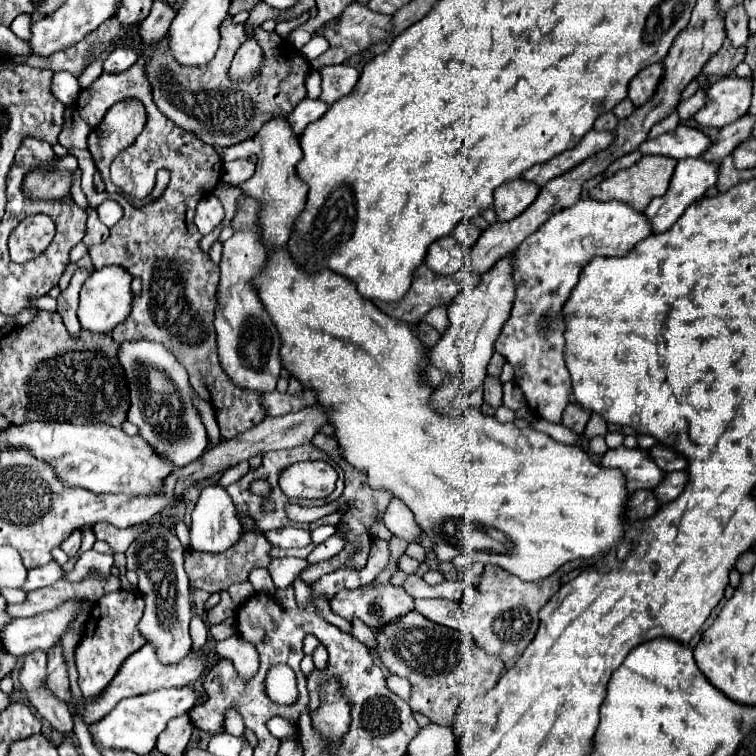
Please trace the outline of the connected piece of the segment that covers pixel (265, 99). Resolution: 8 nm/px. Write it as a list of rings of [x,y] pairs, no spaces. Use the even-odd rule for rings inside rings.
[[[227,18],[221,24],[221,46],[215,54],[215,58],[199,68],[187,68],[187,66],[179,66],[175,62],[175,58],[171,56],[169,46],[169,38],[163,38],[159,44],[155,44],[155,48],[151,48],[151,54],[147,60],[147,78],[153,86],[153,98],[155,104],[159,106],[159,110],[173,120],[177,126],[187,128],[187,132],[195,132],[205,144],[211,146],[235,146],[251,136],[255,136],[261,126],[265,122],[269,122],[275,116],[287,116],[307,94],[305,90],[305,78],[309,74],[309,62],[303,58],[303,54],[299,54],[299,50],[285,38],[277,36],[275,32],[265,32],[263,28],[255,28],[255,40],[259,42],[259,46],[263,48],[263,64],[259,68],[259,74],[249,82],[249,84],[229,84],[229,64],[237,52],[237,48],[245,42],[247,34],[245,34],[245,26],[243,24],[233,24],[231,18]]]

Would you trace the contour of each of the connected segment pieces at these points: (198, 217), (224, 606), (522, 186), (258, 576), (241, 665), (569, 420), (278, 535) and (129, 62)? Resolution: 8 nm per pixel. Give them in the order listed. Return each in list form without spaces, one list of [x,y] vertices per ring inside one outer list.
[[[207,194],[199,200],[197,212],[195,212],[195,224],[201,234],[209,234],[219,222],[223,220],[223,206],[219,198],[213,194]]]
[[[225,590],[225,592],[221,594],[221,602],[207,612],[207,620],[209,620],[209,624],[219,624],[219,622],[223,622],[225,618],[235,616],[235,612],[237,612],[237,604],[233,604],[229,592]]]
[[[513,180],[499,186],[493,194],[493,210],[499,222],[507,222],[519,216],[535,198],[539,188],[535,184],[527,184],[525,180]]]
[[[255,570],[255,572],[251,572],[251,576],[249,576],[249,582],[255,586],[255,590],[257,592],[265,592],[265,594],[275,594],[275,584],[273,584],[273,580],[271,580],[271,574],[269,574],[269,570]]]
[[[231,636],[223,642],[217,642],[213,652],[219,658],[227,658],[235,662],[237,672],[241,672],[241,676],[249,678],[255,676],[255,672],[259,670],[259,655],[252,644],[244,641],[239,636]]]
[[[569,404],[567,408],[565,408],[565,412],[563,412],[563,420],[561,420],[561,424],[563,426],[567,426],[569,430],[573,430],[575,434],[583,434],[583,430],[585,430],[585,424],[587,424],[587,420],[589,420],[589,412],[587,410],[583,410],[581,406],[573,406],[573,404]]]
[[[293,526],[269,530],[269,532],[265,532],[265,538],[267,538],[267,542],[271,542],[273,546],[279,546],[279,548],[303,548],[311,542],[309,530],[301,530],[301,528],[293,528]]]
[[[129,46],[115,48],[111,52],[111,56],[105,60],[103,70],[107,70],[107,72],[123,72],[123,70],[131,68],[137,62],[137,58],[139,58],[139,54]]]

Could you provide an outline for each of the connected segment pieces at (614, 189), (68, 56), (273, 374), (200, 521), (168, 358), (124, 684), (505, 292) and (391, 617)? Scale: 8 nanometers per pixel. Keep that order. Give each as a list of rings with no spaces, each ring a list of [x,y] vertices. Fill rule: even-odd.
[[[643,156],[635,166],[619,170],[617,174],[613,174],[611,178],[603,180],[599,186],[589,190],[589,198],[599,200],[599,202],[609,202],[609,200],[619,200],[625,204],[631,204],[635,210],[643,212],[643,208],[647,208],[647,204],[657,198],[663,196],[667,192],[669,180],[673,176],[675,170],[675,160],[665,158],[665,156]]]
[[[113,16],[111,20],[105,20],[101,24],[101,28],[87,34],[83,38],[83,42],[79,42],[67,50],[55,52],[51,56],[11,56],[9,60],[13,64],[27,64],[31,68],[49,68],[53,72],[65,70],[65,72],[71,72],[73,76],[79,76],[89,62],[99,58],[99,54],[103,52],[103,48],[107,48],[107,44],[111,40],[121,38],[129,30],[131,28],[123,28],[119,24],[119,20]]]
[[[243,196],[239,202],[239,212],[233,220],[235,234],[227,242],[223,242],[223,256],[221,256],[221,282],[217,300],[219,306],[215,310],[215,330],[217,330],[217,350],[219,350],[219,364],[223,372],[233,380],[235,386],[253,392],[273,392],[277,380],[281,376],[279,364],[279,334],[263,310],[263,304],[257,292],[251,286],[251,278],[261,272],[265,264],[265,250],[259,242],[259,232],[255,226],[255,218],[259,204],[253,198]]]
[[[209,484],[201,496],[199,502],[193,510],[193,524],[191,524],[191,548],[199,550],[199,552],[225,552],[231,546],[235,546],[241,538],[241,524],[235,518],[235,504],[231,500],[231,496],[225,492],[223,486],[219,484]]]
[[[125,340],[119,344],[117,356],[123,364],[131,396],[127,420],[139,428],[139,436],[151,444],[159,456],[171,460],[175,468],[197,460],[207,448],[207,430],[193,406],[187,370],[163,344],[149,340]]]
[[[145,644],[143,648],[139,648],[135,654],[131,654],[123,662],[123,668],[119,668],[119,672],[115,674],[115,680],[107,686],[107,692],[103,692],[103,696],[99,696],[99,700],[85,700],[83,698],[83,706],[75,708],[75,710],[77,710],[77,714],[81,716],[81,720],[85,724],[93,724],[93,722],[101,720],[107,712],[111,712],[115,708],[115,704],[119,700],[123,700],[123,698],[149,694],[149,692],[155,692],[159,688],[181,688],[181,686],[187,686],[187,684],[199,680],[203,676],[203,670],[205,670],[205,656],[201,652],[189,652],[183,662],[179,662],[175,666],[163,666],[157,660],[155,648],[151,648],[151,644]]]
[[[511,254],[503,260],[497,260],[491,270],[487,270],[473,292],[461,292],[447,308],[449,312],[449,328],[445,336],[431,348],[429,362],[449,372],[449,378],[435,388],[431,396],[431,404],[449,416],[459,416],[469,406],[483,404],[483,378],[487,362],[495,352],[495,340],[511,314],[511,304],[515,300],[515,282],[511,280]]]
[[[391,584],[343,590],[331,602],[331,610],[335,614],[341,614],[347,620],[357,616],[375,632],[395,622],[399,616],[405,616],[413,608],[413,598],[403,588],[395,588]]]

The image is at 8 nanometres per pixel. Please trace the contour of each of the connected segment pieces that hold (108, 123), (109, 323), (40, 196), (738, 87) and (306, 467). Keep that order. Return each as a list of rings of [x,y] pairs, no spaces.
[[[129,98],[129,100],[123,100],[121,104],[115,104],[115,106],[105,114],[103,122],[101,122],[97,128],[93,128],[93,132],[89,134],[87,148],[89,148],[89,152],[91,152],[91,158],[93,158],[95,166],[97,166],[97,170],[101,172],[101,178],[103,178],[103,182],[105,182],[109,194],[115,194],[115,192],[117,192],[117,188],[109,182],[109,162],[113,162],[115,156],[117,156],[121,150],[125,150],[127,146],[131,146],[131,144],[135,142],[135,138],[143,132],[145,122],[147,122],[145,106],[143,106],[139,100]]]
[[[105,266],[95,270],[81,288],[81,300],[77,318],[83,330],[109,334],[117,324],[121,324],[131,312],[131,274],[119,266]]]
[[[57,156],[47,166],[37,166],[23,178],[23,194],[31,200],[65,200],[71,198],[75,156]]]
[[[727,76],[707,88],[705,106],[693,116],[703,128],[723,128],[745,116],[751,104],[751,80]]]
[[[297,462],[279,474],[279,488],[289,498],[325,498],[333,492],[337,472],[327,462]]]

